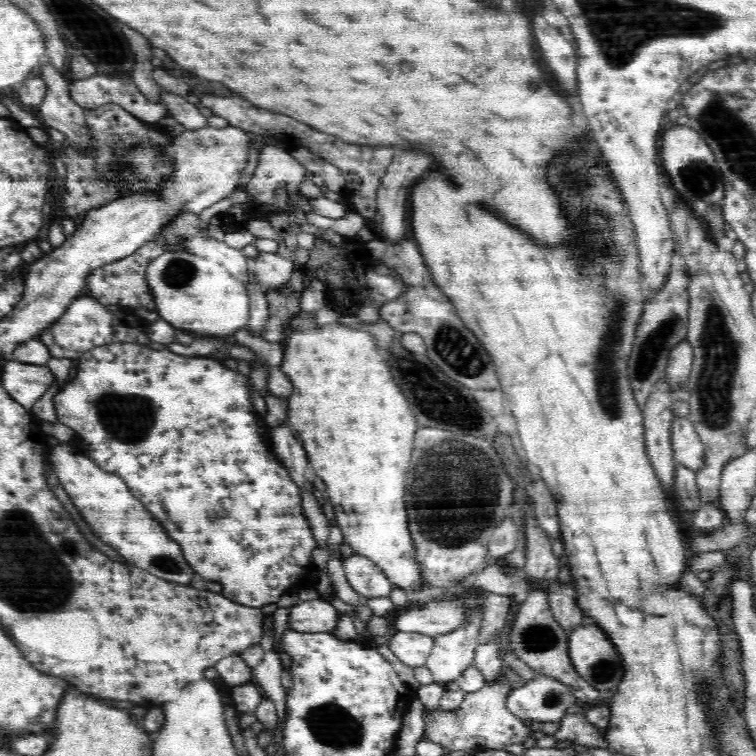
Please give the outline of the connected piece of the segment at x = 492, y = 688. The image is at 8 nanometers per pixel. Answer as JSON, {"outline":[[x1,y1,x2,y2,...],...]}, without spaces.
{"outline":[[507,673,498,676,492,684,485,684,484,688,475,693,466,693,462,704,454,712,440,710,439,707,428,713,424,710,424,740,440,745,445,752,466,750,479,746,484,749,500,750,512,744,523,744,527,738,535,742,547,734,542,731,530,730,506,706,507,694,512,690,506,679]]}

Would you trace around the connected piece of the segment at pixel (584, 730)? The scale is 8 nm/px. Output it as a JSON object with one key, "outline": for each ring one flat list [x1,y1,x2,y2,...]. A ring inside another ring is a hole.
{"outline":[[568,713,560,720,560,727,553,735,557,743,571,741,580,746,594,746,596,748,608,749,609,746,600,733,600,729,594,726,583,714]]}

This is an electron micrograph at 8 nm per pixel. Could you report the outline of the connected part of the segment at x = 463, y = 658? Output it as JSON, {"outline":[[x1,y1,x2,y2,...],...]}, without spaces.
{"outline":[[478,594,462,600,472,611,468,614,468,624,453,633,434,637,434,646,425,664,432,673,434,684,446,686,446,682,454,682,472,664,476,649,480,646,482,600]]}

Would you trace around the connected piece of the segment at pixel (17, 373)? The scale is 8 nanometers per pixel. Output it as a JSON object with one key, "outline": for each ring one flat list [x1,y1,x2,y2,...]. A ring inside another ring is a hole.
{"outline":[[14,360,6,362,2,373,2,387,8,394,27,409,38,400,55,376,47,365,26,364]]}

